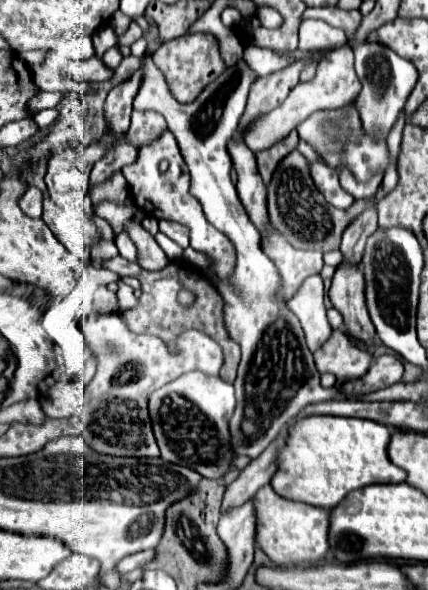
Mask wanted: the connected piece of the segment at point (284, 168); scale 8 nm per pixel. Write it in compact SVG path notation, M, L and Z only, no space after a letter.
M300 151L288 153L278 163L266 189L268 189L268 215L270 215L272 223L298 249L318 249L318 251L338 249L344 229L364 209L364 201L356 201L348 211L328 207L324 195L316 189L316 185L312 181L308 161Z

